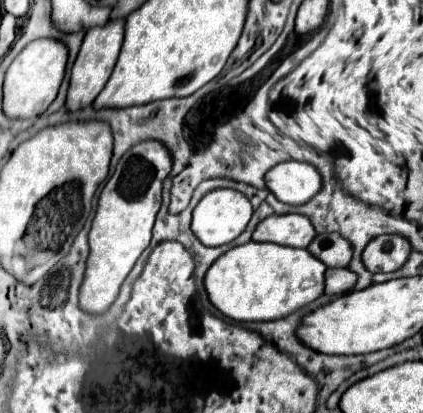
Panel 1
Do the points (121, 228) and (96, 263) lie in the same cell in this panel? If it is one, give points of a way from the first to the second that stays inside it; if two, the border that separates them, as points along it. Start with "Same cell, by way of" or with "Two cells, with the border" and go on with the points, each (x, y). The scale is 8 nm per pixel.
Same cell, by way of (116, 250)

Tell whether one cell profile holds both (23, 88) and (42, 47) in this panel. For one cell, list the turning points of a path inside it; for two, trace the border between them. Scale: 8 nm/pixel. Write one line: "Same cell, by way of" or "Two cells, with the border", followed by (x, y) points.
Same cell, by way of (36, 68)

